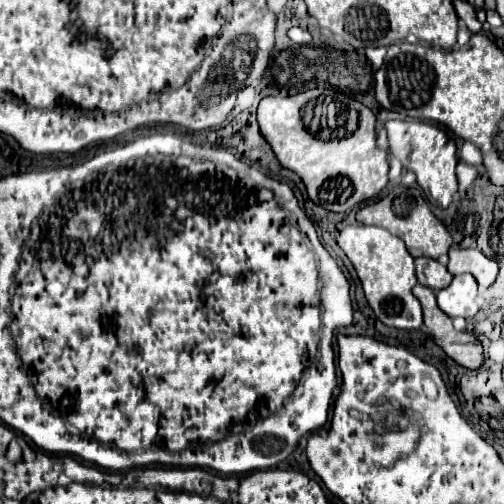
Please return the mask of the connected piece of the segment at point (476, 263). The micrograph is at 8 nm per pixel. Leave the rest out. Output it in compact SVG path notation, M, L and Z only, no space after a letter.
M450 249L450 263L448 263L448 271L452 275L460 275L460 273L470 273L474 275L474 279L478 281L480 287L490 287L498 275L497 254L494 257L486 257L484 253L480 253L478 249Z

